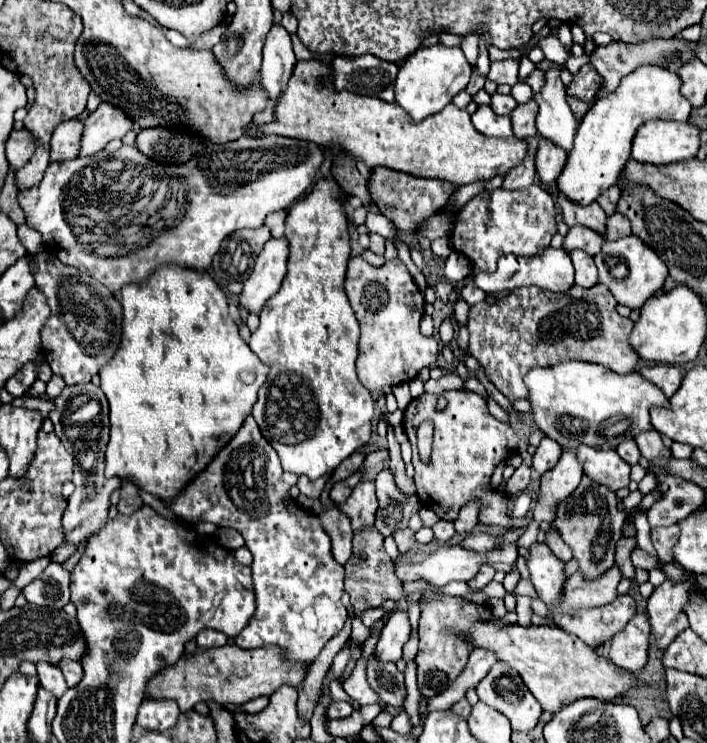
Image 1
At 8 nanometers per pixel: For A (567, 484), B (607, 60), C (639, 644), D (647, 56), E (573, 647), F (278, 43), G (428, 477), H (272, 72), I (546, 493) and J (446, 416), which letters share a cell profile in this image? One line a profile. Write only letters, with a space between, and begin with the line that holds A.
A I
B D
C
E
F H
G J

